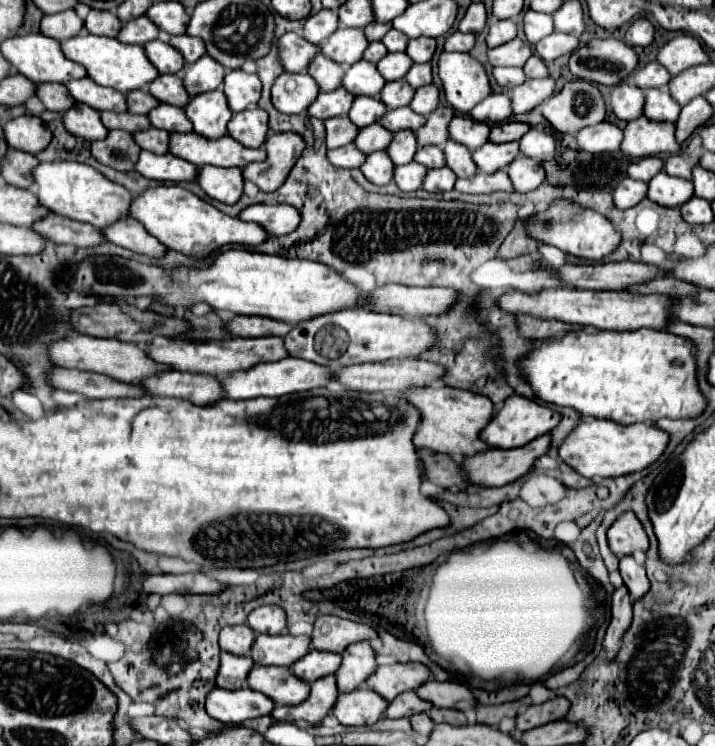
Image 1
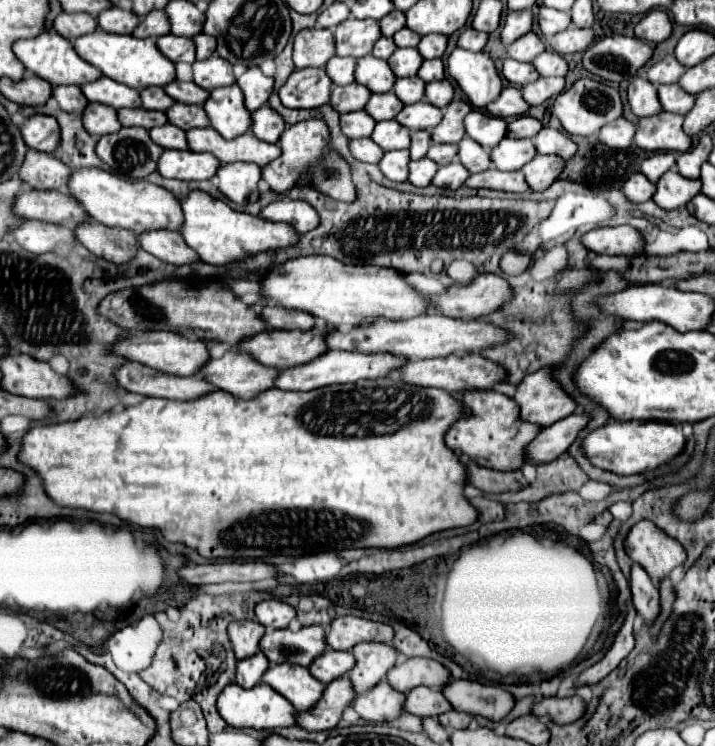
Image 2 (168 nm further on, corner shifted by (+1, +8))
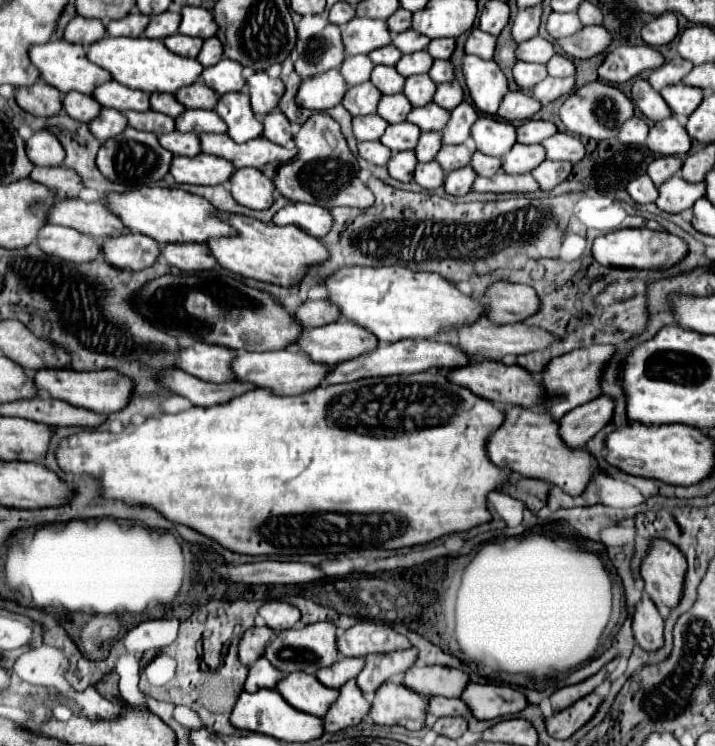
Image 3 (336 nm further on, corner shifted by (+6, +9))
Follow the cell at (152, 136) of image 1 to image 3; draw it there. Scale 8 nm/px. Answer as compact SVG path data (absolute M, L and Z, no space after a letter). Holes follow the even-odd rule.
M167 133L167 135L159 135L159 143L171 151L173 155L185 155L185 157L195 157L201 153L201 143L199 137L195 133Z

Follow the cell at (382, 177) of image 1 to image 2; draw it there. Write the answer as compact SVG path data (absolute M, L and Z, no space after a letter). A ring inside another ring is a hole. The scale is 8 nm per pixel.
M390 150L384 152L382 160L378 162L378 168L388 180L404 182L408 178L408 162L410 162L408 150Z

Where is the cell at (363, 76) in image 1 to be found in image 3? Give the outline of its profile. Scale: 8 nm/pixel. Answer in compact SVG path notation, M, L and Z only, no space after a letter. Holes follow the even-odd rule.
M377 65L371 73L371 83L377 85L377 89L381 89L383 95L393 95L393 93L401 93L403 85L405 85L405 77L397 73L397 69L389 69L383 65Z

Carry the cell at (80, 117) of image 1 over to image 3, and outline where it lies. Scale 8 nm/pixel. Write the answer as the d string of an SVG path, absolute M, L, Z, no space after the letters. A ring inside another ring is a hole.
M107 107L101 111L101 115L99 115L97 119L93 119L93 121L89 123L91 133L93 133L101 143L105 143L105 141L111 139L111 137L117 137L125 127L127 127L127 117L125 117L121 111L117 111L117 109L107 109Z

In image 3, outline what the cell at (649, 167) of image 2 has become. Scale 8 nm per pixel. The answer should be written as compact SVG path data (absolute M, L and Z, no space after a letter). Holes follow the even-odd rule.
M657 157L649 169L647 169L647 175L651 177L651 181L659 187L663 185L667 179L671 179L673 175L677 175L681 171L681 165L683 165L683 159L681 157Z

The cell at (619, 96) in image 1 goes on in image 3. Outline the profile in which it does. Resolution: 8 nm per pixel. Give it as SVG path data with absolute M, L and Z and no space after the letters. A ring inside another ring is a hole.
M635 79L633 83L633 103L635 107L641 109L641 113L647 119L653 121L663 121L667 117L671 117L671 109L669 105L663 101L663 97L645 81L645 79Z

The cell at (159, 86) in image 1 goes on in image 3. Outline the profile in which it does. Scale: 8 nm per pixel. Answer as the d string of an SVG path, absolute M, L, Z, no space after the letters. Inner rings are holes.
M195 83L189 87L183 87L175 93L177 101L181 101L187 109L213 109L217 105L217 93L203 83Z

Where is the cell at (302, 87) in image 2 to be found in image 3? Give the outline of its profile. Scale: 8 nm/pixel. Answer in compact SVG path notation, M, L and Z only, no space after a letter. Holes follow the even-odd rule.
M327 71L311 79L303 79L297 103L305 109L313 111L327 111L343 101L343 95L347 91L347 83L339 71Z

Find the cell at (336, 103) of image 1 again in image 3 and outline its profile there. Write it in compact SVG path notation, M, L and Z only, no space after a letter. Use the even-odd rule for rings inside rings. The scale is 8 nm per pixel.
M365 81L361 85L347 89L347 93L343 97L343 107L355 117L369 115L369 113L377 111L379 99L381 99L381 91L371 81Z

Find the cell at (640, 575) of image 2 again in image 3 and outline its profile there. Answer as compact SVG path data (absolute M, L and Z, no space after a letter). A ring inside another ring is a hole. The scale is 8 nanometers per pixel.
M643 597L633 615L633 637L645 651L657 651L663 647L663 619L647 597Z

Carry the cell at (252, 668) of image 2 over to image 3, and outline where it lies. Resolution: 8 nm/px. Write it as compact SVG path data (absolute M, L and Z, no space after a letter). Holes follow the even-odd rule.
M261 657L253 667L249 667L245 691L255 693L259 689L275 689L283 677L285 675L281 671L277 671L265 657Z

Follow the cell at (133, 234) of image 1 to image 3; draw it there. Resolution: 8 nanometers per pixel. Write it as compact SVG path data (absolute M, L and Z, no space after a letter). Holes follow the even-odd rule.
M169 243L161 247L161 257L169 261L169 265L193 273L193 271L211 271L217 267L217 259L213 259L207 245L199 243Z

